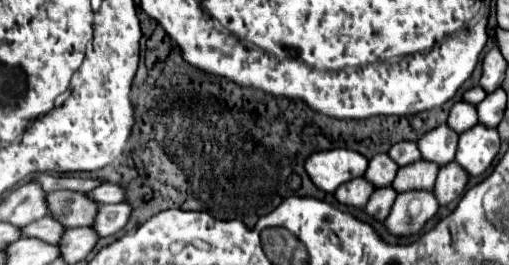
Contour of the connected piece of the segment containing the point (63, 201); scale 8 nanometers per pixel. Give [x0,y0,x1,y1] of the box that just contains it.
[47,191,95,229]

